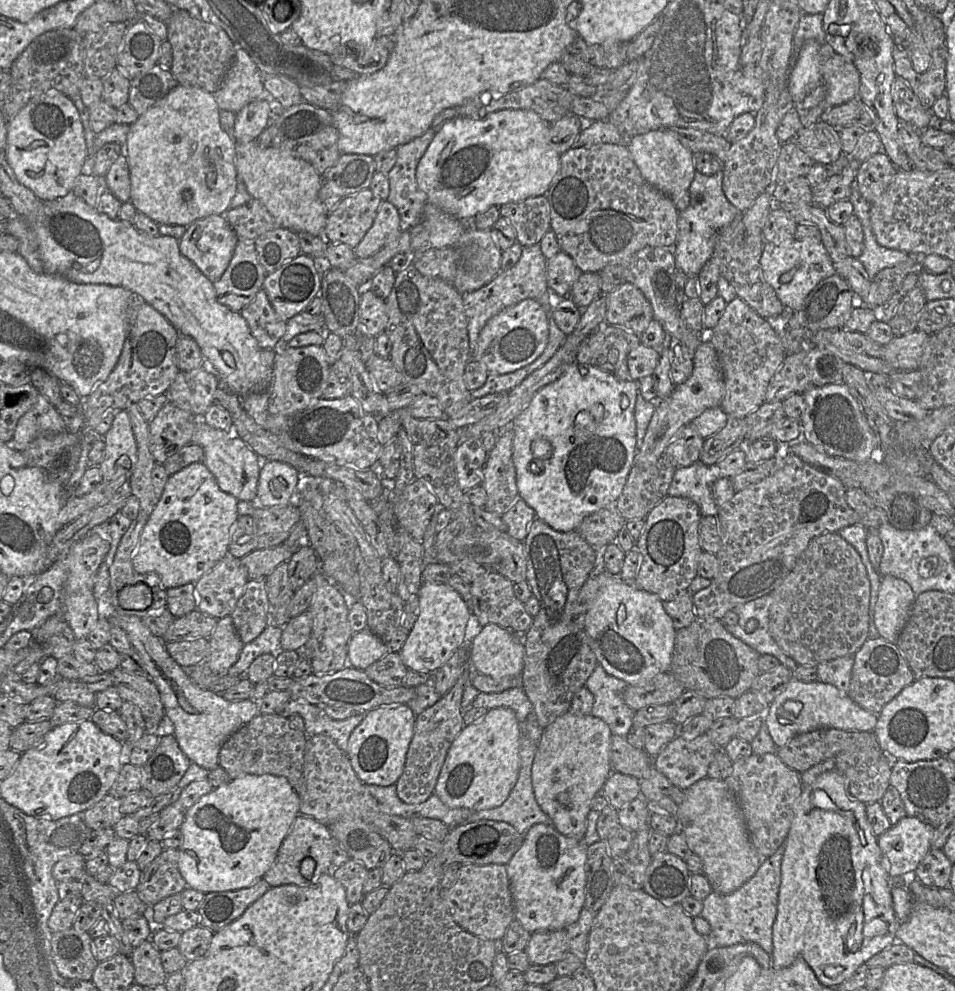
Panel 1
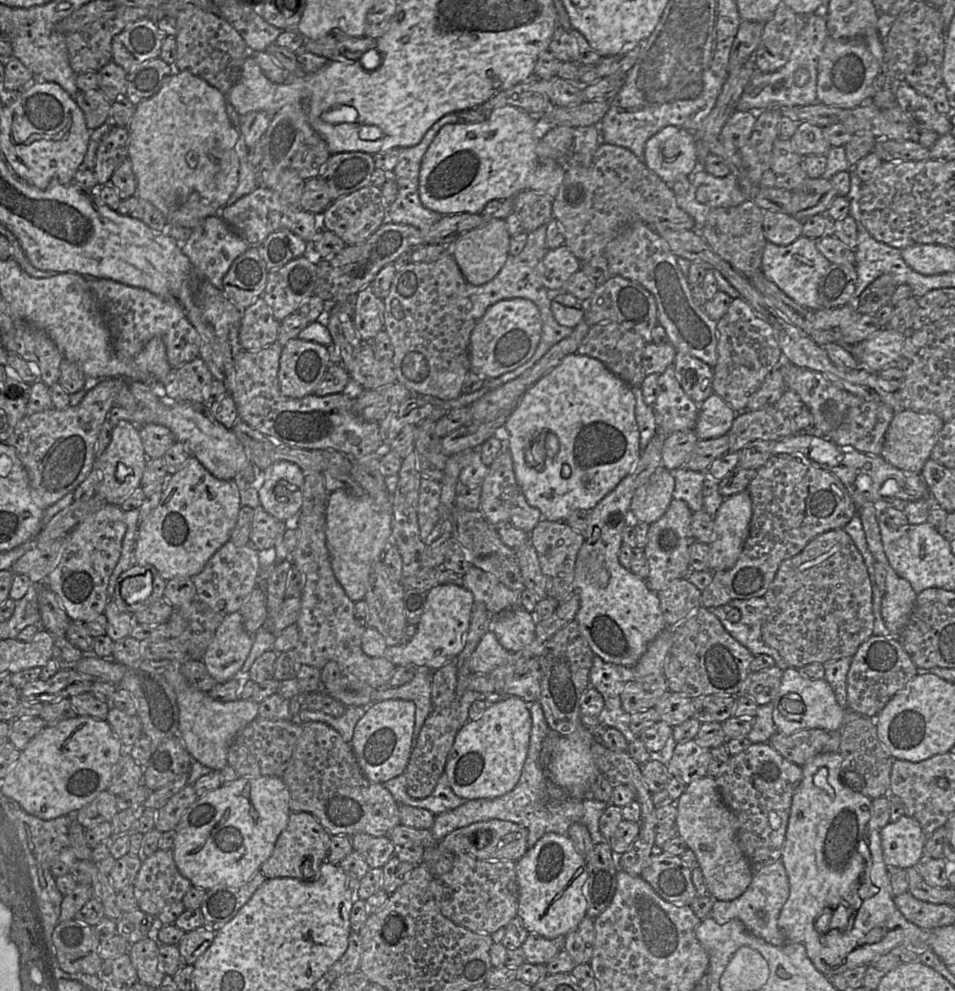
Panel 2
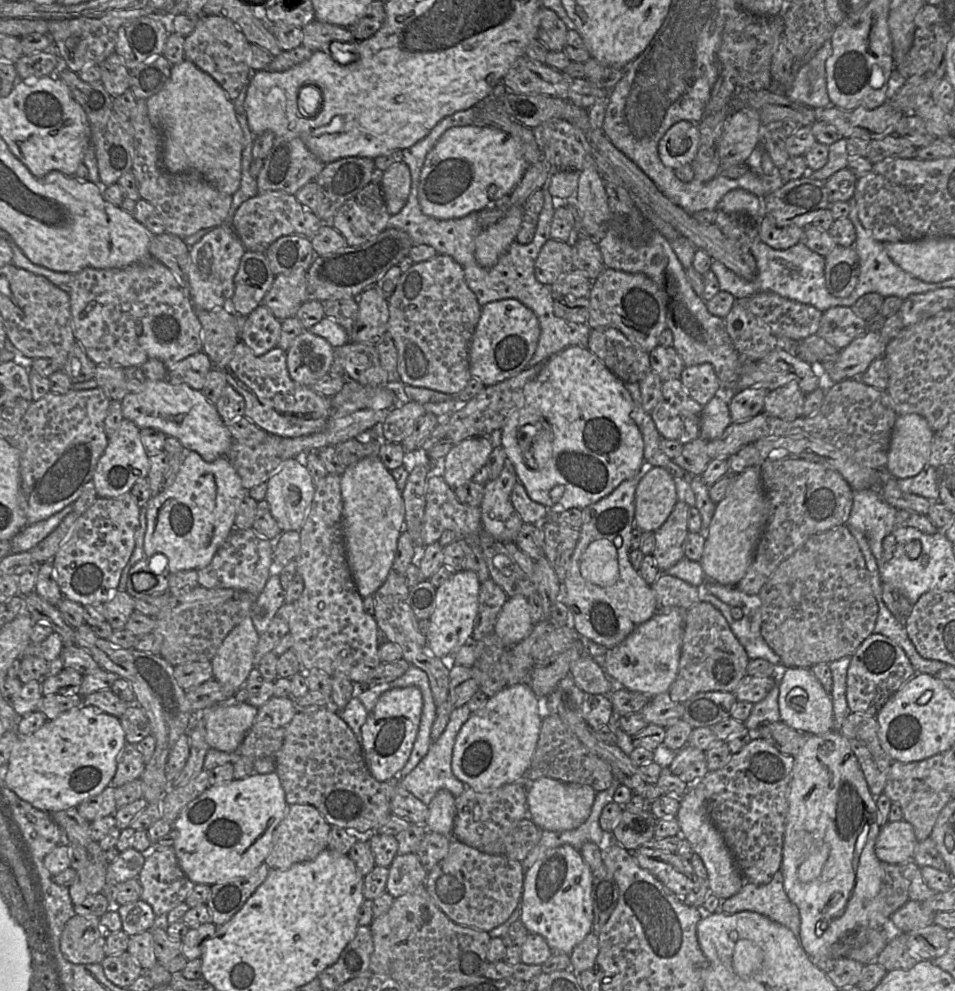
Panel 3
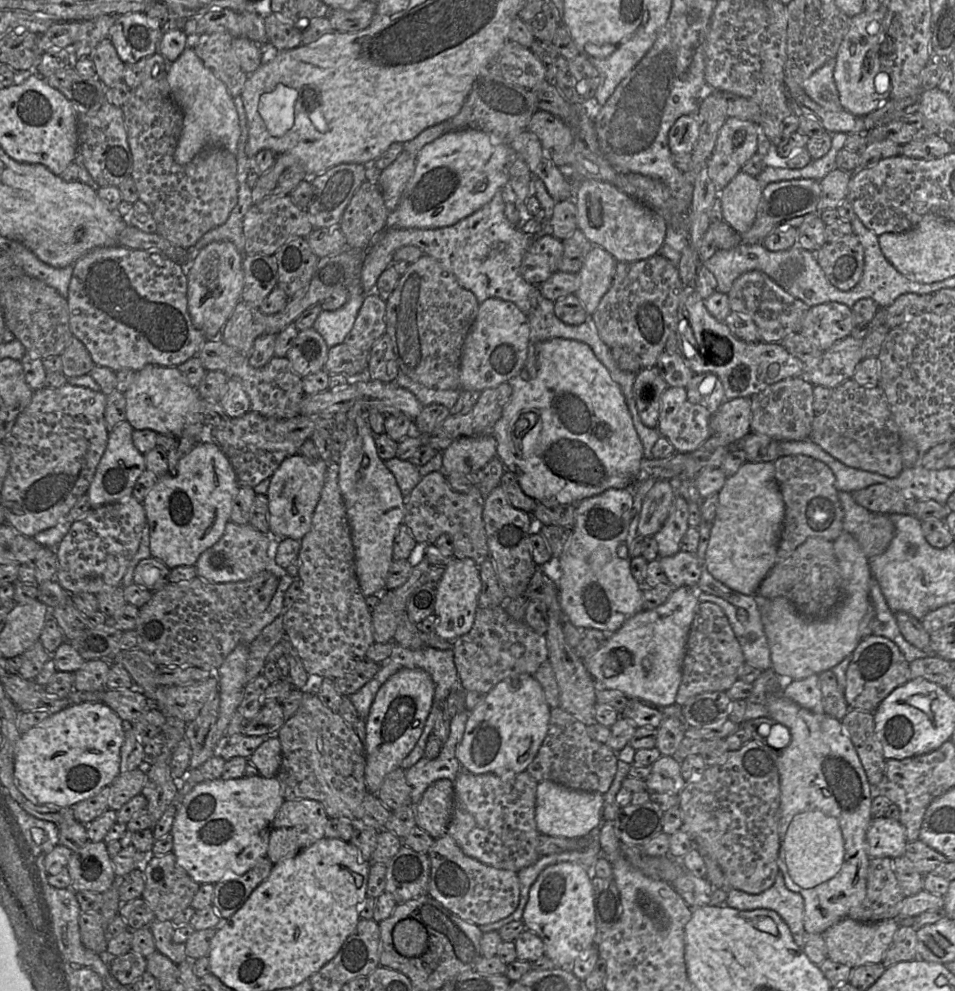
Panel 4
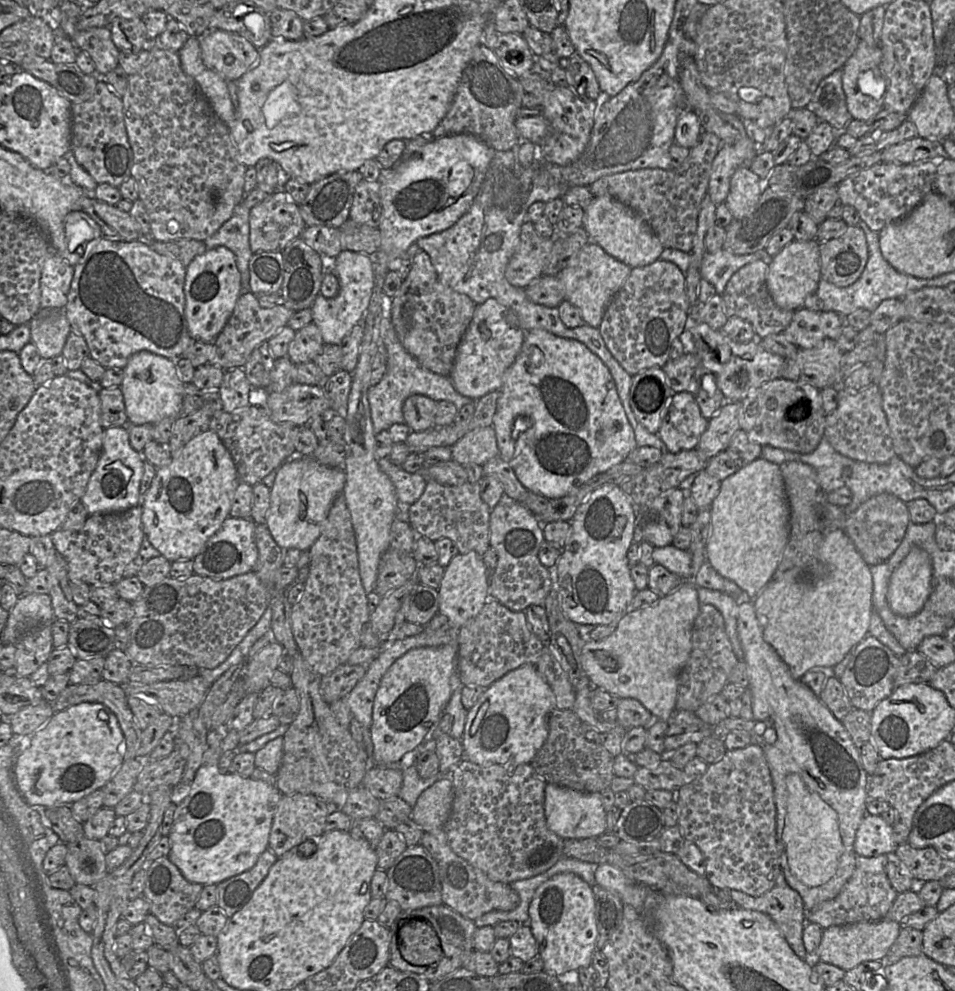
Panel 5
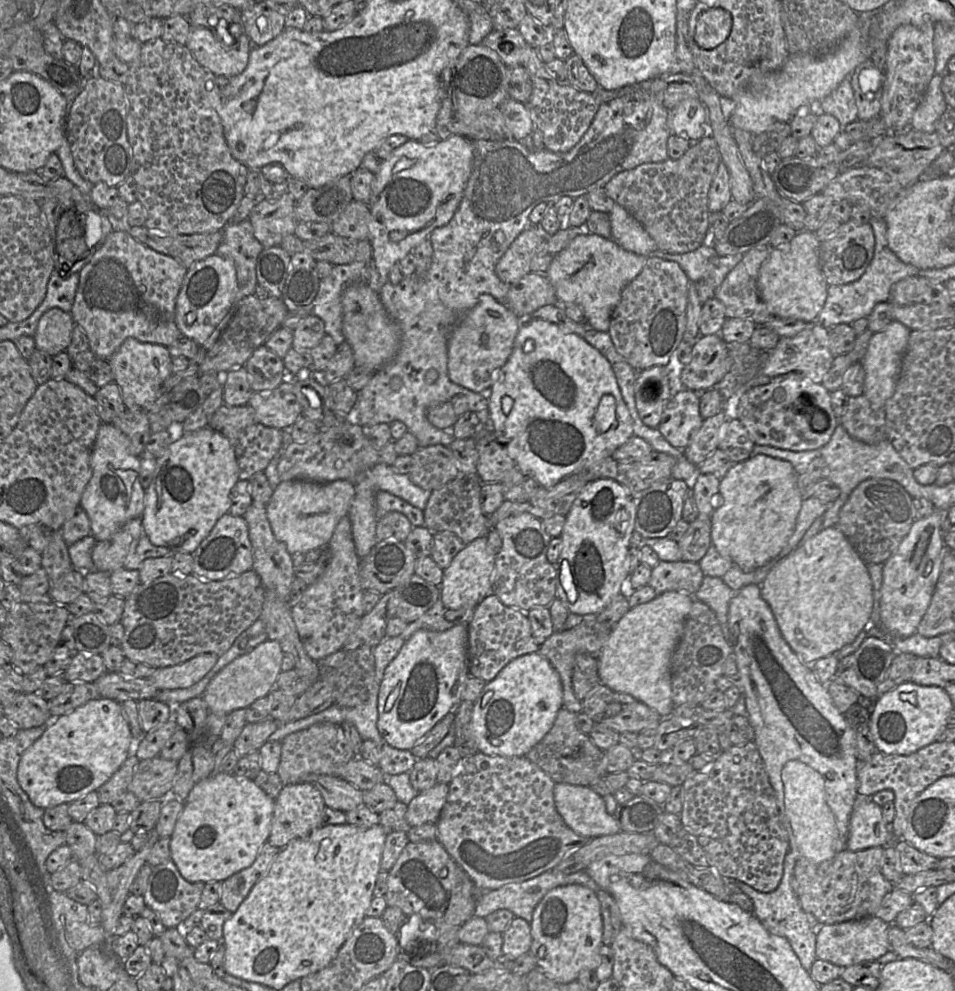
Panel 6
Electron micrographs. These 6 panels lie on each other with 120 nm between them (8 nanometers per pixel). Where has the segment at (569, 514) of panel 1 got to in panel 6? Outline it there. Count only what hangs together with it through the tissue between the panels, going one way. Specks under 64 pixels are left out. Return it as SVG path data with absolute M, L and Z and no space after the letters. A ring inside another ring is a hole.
M527 318L523 320L516 335L510 357L504 366L498 371L497 375L495 376L494 383L492 384L491 388L486 391L486 393L488 395L489 415L493 425L493 432L497 441L506 448L507 454L514 461L515 466L517 466L523 474L530 476L540 486L545 488L553 487L561 480L572 474L578 473L585 467L588 467L604 458L611 457L612 453L617 448L627 443L627 441L634 435L632 417L622 397L615 374L608 360L582 337L565 330L554 323L550 323L542 319ZM604 395L612 395L614 397L616 404L617 423L615 427L606 432L600 433L595 427L594 414L601 398ZM504 396L509 396L513 400L513 406L509 414L504 414L502 411L501 400Z

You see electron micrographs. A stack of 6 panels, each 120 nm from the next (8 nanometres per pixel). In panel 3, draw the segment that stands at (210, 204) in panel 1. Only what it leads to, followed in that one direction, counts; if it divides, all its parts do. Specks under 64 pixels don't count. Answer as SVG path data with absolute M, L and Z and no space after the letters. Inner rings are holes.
M184 59L172 66L163 88L146 101L148 115L162 135L164 168L172 174L196 173L220 192L232 196L241 183L243 132L236 118L233 101L225 90L209 74Z

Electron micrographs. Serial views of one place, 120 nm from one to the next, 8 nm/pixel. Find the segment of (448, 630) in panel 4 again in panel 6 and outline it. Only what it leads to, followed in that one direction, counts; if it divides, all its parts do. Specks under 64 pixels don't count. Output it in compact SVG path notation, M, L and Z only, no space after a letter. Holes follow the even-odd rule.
M487 536L480 537L466 544L459 551L450 565L444 569L443 579L439 586L440 599L447 610L462 607L476 607L491 594L496 554L487 543Z

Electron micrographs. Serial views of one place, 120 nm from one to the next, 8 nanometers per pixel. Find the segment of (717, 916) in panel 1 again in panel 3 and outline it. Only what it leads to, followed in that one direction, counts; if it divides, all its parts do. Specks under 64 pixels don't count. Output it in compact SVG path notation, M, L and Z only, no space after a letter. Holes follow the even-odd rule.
M778 870L768 884L756 885L745 882L741 890L723 900L722 912L735 914L752 911L762 914L791 930L796 938L800 936L800 913L784 889L784 878Z

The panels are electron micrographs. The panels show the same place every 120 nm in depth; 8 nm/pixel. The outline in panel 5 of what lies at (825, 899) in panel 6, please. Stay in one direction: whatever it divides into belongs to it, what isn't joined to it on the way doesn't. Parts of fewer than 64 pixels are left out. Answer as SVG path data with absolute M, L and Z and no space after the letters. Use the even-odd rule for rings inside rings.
M886 855L875 857L857 856L855 869L839 894L806 911L807 922L818 924L823 929L830 926L871 922L885 919L898 892L892 887L886 873Z

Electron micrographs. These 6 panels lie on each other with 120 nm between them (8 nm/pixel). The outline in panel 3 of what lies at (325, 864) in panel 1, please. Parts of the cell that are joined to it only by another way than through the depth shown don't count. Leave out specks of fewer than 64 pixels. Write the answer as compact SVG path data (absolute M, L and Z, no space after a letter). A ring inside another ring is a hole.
M310 804L288 806L285 817L273 833L272 849L265 859L270 869L285 870L295 863L311 861L328 848L331 825L316 807Z

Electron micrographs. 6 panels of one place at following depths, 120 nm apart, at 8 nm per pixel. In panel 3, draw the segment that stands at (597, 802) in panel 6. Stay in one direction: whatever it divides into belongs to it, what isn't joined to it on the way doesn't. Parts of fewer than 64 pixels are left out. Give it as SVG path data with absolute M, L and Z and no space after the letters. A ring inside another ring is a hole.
M542 777L531 783L527 795L529 817L541 830L573 830L589 817L596 791L590 785L565 783L557 779Z

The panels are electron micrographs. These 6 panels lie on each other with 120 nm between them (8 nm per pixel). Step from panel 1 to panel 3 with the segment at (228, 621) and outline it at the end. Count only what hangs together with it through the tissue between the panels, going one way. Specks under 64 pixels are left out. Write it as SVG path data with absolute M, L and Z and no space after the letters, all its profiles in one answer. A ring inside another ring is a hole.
M247 615L223 640L211 660L214 678L223 686L227 698L233 698L245 686L259 640L252 618Z

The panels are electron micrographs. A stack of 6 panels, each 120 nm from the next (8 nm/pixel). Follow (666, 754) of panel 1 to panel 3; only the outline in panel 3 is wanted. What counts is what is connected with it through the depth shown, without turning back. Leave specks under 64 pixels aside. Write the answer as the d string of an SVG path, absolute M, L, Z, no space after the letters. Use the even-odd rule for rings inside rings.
M686 745L675 753L669 769L682 781L692 785L709 772L705 751Z

